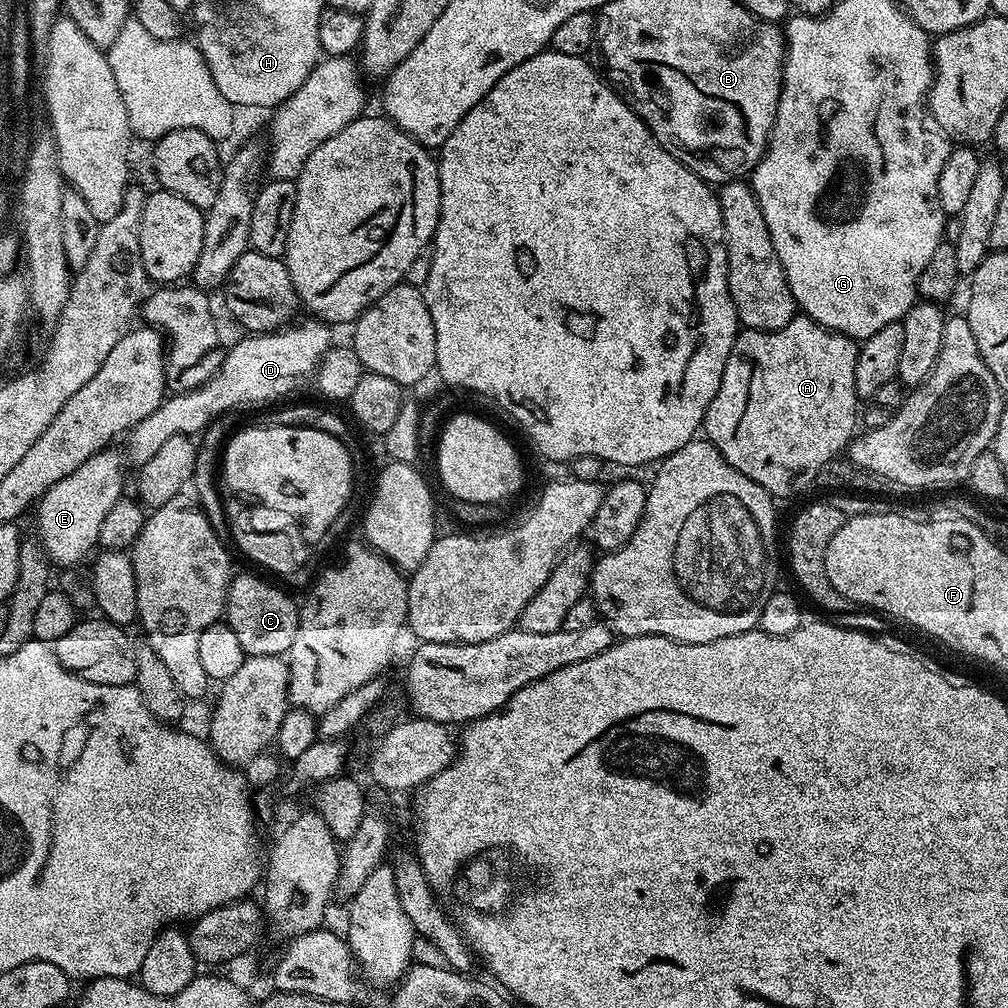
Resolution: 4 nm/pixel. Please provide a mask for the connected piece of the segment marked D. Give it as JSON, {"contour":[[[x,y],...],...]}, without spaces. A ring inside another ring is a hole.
{"contour":[[[315,318],[307,319],[275,332],[245,335],[245,340],[238,341],[233,348],[229,347],[224,353],[222,366],[212,375],[214,382],[207,386],[210,390],[216,388],[216,410],[212,412],[223,417],[239,404],[264,404],[267,400],[280,400],[298,391],[308,379],[311,381],[334,342],[333,329],[329,325]]]}

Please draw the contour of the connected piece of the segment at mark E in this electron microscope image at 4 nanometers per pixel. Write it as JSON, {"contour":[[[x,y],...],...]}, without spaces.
{"contour":[[[105,450],[94,454],[74,474],[62,478],[38,501],[36,512],[36,528],[40,545],[44,547],[49,561],[53,565],[79,565],[83,556],[98,544],[98,530],[102,521],[114,502],[118,502],[125,495],[124,492],[124,464],[126,460],[113,450]]]}

